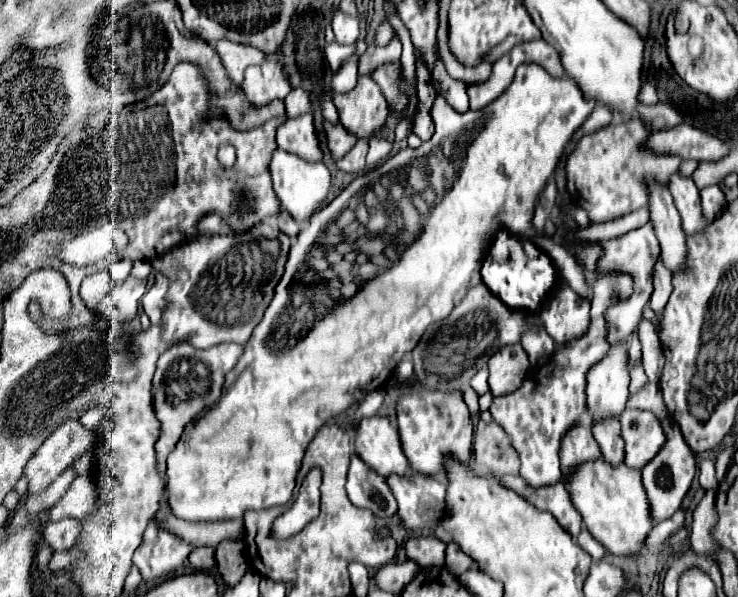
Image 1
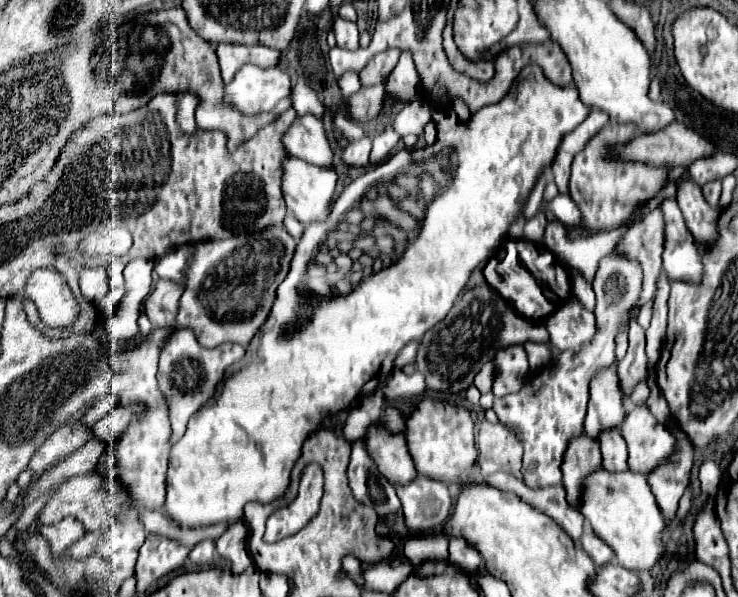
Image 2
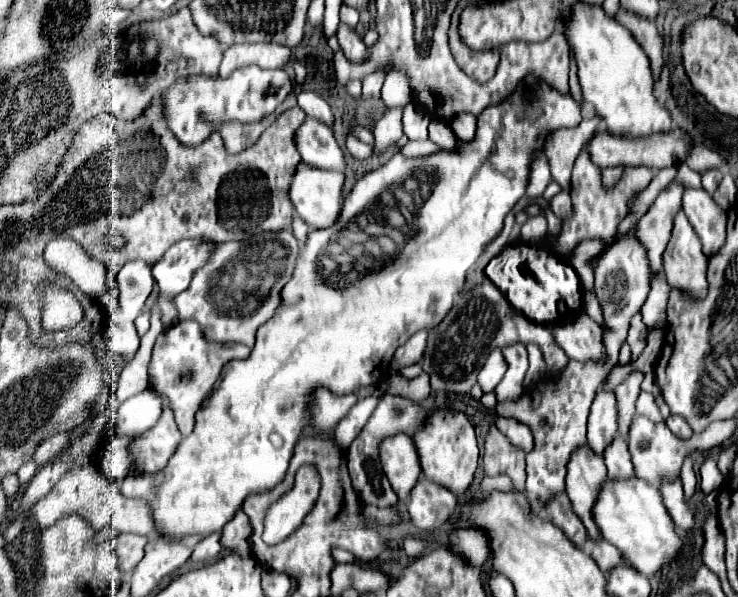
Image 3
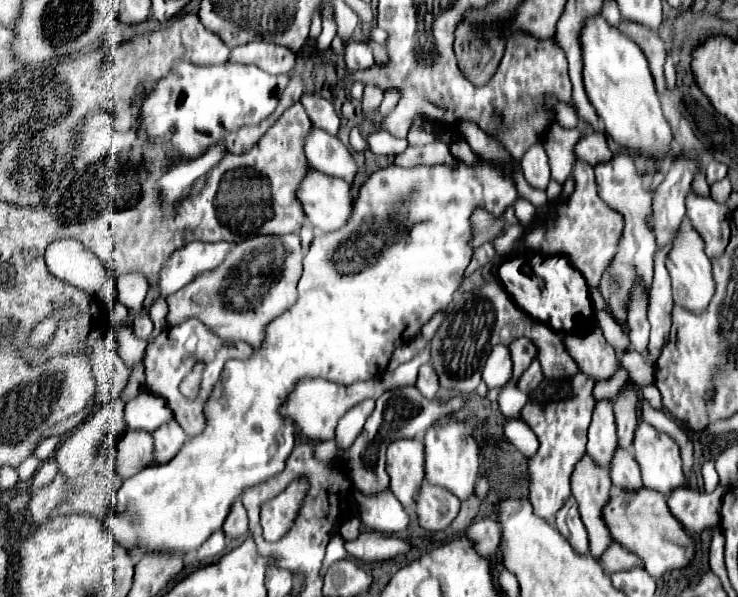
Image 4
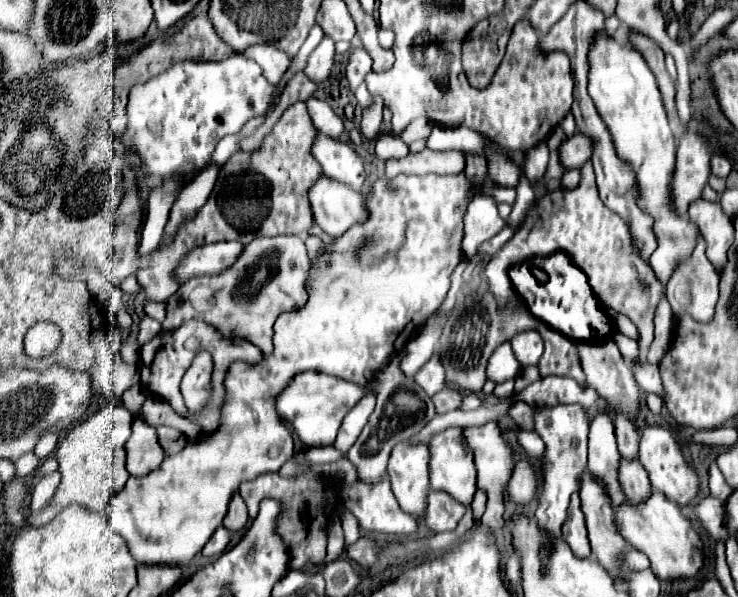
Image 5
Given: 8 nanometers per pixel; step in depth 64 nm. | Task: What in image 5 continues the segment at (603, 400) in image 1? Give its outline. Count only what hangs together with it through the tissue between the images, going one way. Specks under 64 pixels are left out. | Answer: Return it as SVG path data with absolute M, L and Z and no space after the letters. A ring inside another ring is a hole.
M608 414L596 416L590 424L590 440L588 440L588 472L598 480L602 486L606 486L606 492L610 496L612 508L618 508L626 502L624 490L618 482L618 448L616 448L616 436L614 436L614 424Z

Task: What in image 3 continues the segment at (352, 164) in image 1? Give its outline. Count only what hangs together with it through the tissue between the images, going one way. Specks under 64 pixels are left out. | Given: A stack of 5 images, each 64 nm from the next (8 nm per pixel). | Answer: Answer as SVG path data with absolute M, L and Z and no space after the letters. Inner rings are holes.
M352 134L348 136L346 148L348 148L348 150L350 150L350 154L352 154L354 158L358 158L358 160L366 160L366 158L372 154L372 146L368 146L368 144L360 142L360 140L358 140L358 138L354 138Z

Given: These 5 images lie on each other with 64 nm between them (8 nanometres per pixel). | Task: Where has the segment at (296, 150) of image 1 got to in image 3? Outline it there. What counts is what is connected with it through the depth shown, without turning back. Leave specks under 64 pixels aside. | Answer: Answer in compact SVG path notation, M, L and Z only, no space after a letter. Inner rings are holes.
M306 118L306 122L296 132L296 146L302 162L344 174L344 152L326 124L314 118Z

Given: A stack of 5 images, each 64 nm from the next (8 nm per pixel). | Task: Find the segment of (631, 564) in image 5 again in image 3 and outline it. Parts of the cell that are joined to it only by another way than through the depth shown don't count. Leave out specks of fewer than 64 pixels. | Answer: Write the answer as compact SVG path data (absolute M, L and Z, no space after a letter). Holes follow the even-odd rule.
M588 538L588 544L590 544L590 556L596 560L596 564L600 566L600 570L604 574L610 574L610 570L624 564L624 558L620 556L620 550L616 546L612 546L610 542L606 542L606 540L594 542L594 540Z

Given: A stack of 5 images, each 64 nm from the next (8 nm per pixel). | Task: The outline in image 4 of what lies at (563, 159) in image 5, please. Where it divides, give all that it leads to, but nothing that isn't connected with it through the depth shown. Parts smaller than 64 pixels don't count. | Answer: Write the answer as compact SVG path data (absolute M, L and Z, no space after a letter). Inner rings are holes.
M584 130L580 140L574 146L574 160L582 160L588 164L598 164L598 160L608 160L610 158L610 148L606 144L606 136L602 132L594 130Z

